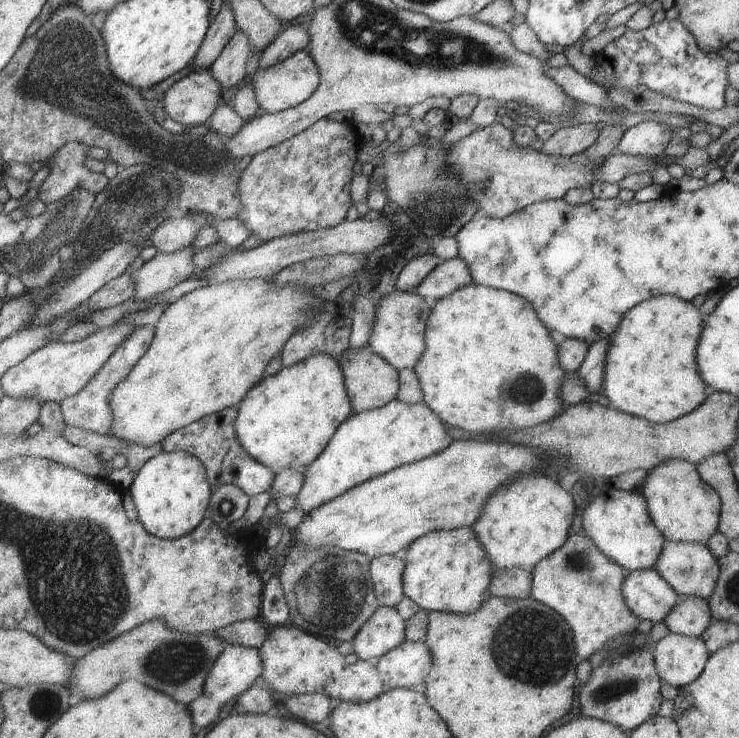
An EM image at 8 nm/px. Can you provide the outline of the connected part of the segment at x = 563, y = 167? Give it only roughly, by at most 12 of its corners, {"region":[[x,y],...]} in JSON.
{"region":[[497,121],[449,148],[486,215],[590,187],[604,159],[516,148]]}

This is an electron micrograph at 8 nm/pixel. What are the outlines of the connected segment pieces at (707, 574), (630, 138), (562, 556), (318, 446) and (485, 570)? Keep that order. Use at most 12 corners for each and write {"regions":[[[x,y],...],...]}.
{"regions":[[[665,540],[653,567],[680,596],[706,600],[719,562],[705,543]],[[642,121],[625,130],[616,152],[658,157],[672,127]],[[570,534],[531,571],[578,654],[637,630],[627,572]],[[339,362],[262,377],[235,433],[273,473],[305,468],[352,416]],[[470,527],[401,554],[419,607],[476,612],[494,567]]]}

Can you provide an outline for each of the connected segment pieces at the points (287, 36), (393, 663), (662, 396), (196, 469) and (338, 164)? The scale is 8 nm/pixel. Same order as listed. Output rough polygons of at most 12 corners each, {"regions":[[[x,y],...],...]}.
{"regions":[[[306,25],[278,33],[260,54],[264,70],[307,50]],[[406,640],[376,662],[386,690],[422,685],[426,643]],[[676,295],[628,309],[608,338],[610,405],[676,420],[709,391],[699,308]],[[162,451],[127,494],[161,539],[192,532],[213,488],[186,451]],[[328,117],[241,172],[263,243],[344,222],[361,147]]]}

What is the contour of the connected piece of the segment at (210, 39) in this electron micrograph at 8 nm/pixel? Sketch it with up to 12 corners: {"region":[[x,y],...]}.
{"region":[[224,3],[190,64],[210,69],[236,31]]}

